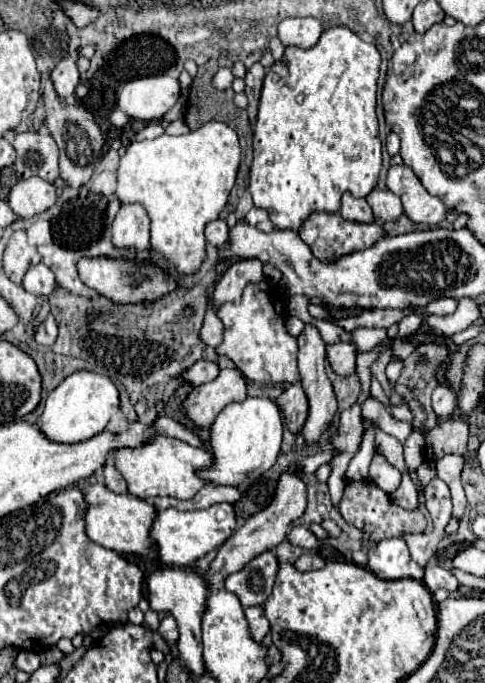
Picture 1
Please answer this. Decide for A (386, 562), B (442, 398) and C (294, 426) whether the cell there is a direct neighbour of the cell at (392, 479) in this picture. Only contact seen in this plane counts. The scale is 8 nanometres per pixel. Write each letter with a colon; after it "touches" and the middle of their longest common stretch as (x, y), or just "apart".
A: apart
B: apart
C: apart

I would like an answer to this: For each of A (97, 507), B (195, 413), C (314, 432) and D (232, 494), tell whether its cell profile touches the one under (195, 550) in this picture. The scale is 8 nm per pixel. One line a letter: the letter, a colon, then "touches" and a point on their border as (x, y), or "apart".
A: touches (151, 532)
B: apart
C: apart
D: touches (196, 509)

